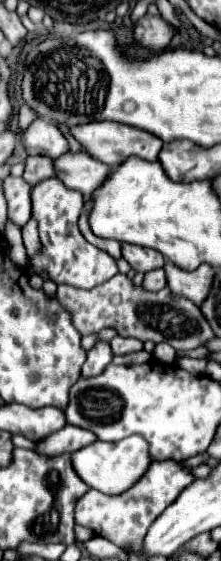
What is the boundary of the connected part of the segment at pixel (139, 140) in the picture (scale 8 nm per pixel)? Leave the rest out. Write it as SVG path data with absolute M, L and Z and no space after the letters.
M94 121L94 123L86 123L86 125L78 125L70 129L70 135L82 145L82 149L96 157L98 161L116 167L122 161L126 161L130 155L138 155L146 161L156 161L160 149L162 149L162 141L156 139L156 135L148 133L148 131L140 131L136 127L130 125L122 125L122 123L112 123L112 121Z

